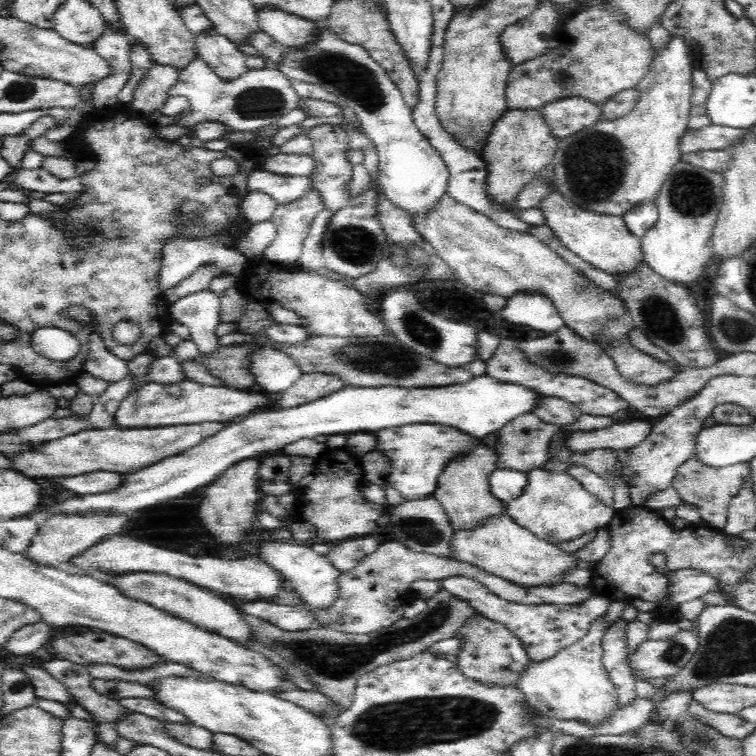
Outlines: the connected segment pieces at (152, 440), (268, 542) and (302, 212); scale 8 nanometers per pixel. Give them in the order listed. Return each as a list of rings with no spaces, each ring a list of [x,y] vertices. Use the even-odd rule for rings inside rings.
[[[204,421],[187,425],[172,425],[154,428],[121,429],[114,426],[96,427],[63,436],[62,438],[36,441],[29,445],[24,445],[24,441],[22,441],[21,447],[17,451],[5,457],[9,460],[9,464],[11,464],[13,469],[17,469],[25,475],[39,480],[44,478],[74,478],[88,473],[95,473],[99,470],[116,471],[117,473],[134,473],[144,470],[144,468],[148,468],[160,462],[162,459],[181,453],[183,450],[194,448],[194,446],[202,444],[206,438],[218,434],[220,430],[224,430],[226,427],[224,422],[218,421]]]
[[[275,536],[266,538],[259,545],[259,558],[264,560],[264,565],[272,567],[283,578],[291,582],[291,586],[296,586],[300,595],[312,606],[328,606],[335,597],[335,579],[338,578],[338,570],[332,569],[322,556],[316,554],[309,546],[301,543],[288,544],[284,540],[278,540]]]
[[[311,186],[310,194],[302,196],[300,202],[286,206],[279,204],[271,218],[278,229],[277,236],[262,254],[267,264],[288,267],[298,262],[309,222],[322,209],[322,201],[313,192]]]

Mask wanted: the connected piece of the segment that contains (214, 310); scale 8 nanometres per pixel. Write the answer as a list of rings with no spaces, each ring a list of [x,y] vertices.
[[[209,287],[169,305],[172,321],[186,326],[188,335],[194,339],[202,353],[209,353],[219,346],[216,328],[222,324],[221,302],[221,294]]]

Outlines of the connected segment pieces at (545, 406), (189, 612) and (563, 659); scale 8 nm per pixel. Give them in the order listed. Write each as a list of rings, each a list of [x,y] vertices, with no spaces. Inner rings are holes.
[[[538,395],[531,408],[531,413],[544,422],[562,426],[576,422],[581,415],[581,408],[576,403],[556,395]]]
[[[129,575],[128,577],[116,577],[114,580],[120,580],[122,586],[116,587],[130,598],[140,599],[170,613],[180,615],[196,623],[197,626],[202,626],[210,632],[219,632],[231,640],[243,642],[243,644],[252,642],[248,639],[250,636],[248,625],[237,616],[236,609],[231,606],[230,601],[226,601],[225,596],[204,590],[184,580],[164,576]]]
[[[617,598],[609,601],[603,613],[592,622],[587,638],[578,645],[570,646],[548,662],[540,662],[528,668],[520,682],[520,690],[526,693],[530,705],[544,716],[560,722],[577,722],[587,728],[610,726],[626,705],[620,700],[620,687],[612,681],[603,663],[603,639],[608,630],[624,620],[629,599]]]

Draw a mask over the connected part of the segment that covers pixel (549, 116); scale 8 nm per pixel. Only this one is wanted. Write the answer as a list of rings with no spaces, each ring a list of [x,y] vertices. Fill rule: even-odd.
[[[581,98],[558,100],[540,110],[541,120],[553,140],[560,143],[601,120],[601,110]]]

